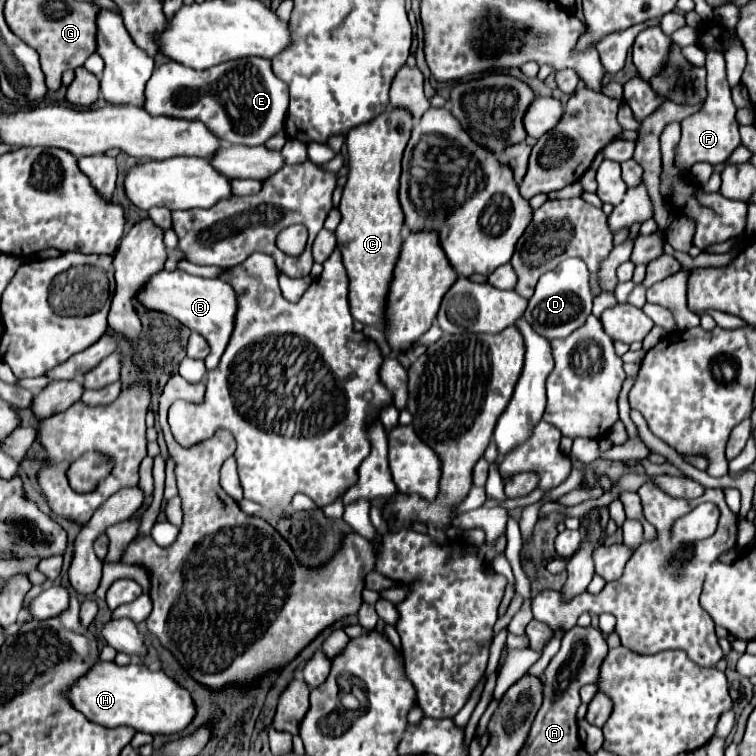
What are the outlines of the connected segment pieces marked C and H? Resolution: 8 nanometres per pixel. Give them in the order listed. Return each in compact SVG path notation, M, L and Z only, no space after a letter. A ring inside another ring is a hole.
M390 106L388 112L350 130L346 136L350 170L338 206L342 220L334 234L348 274L350 312L358 322L368 326L384 326L384 300L402 246L404 220L398 202L398 178L402 152L408 144L412 124L412 114L408 110Z
M98 660L96 666L80 676L64 694L68 694L66 698L70 704L90 722L106 728L130 726L146 734L174 734L184 730L194 718L190 694L162 670L154 672L144 664L118 666L114 662Z

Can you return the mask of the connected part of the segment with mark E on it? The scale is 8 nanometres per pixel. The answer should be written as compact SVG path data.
M240 58L208 70L194 70L166 62L154 70L146 84L142 108L152 116L200 120L216 138L228 144L258 146L284 128L288 112L288 86L274 76L270 60Z

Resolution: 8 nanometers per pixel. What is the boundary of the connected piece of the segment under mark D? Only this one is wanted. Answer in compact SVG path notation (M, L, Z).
M568 258L560 262L556 270L546 272L534 290L534 296L528 302L528 308L524 312L524 320L546 340L566 338L570 336L578 326L584 324L584 318L592 312L592 294L588 288L588 268L580 258Z

